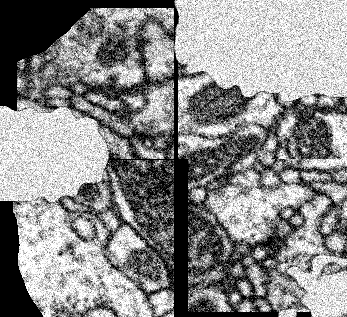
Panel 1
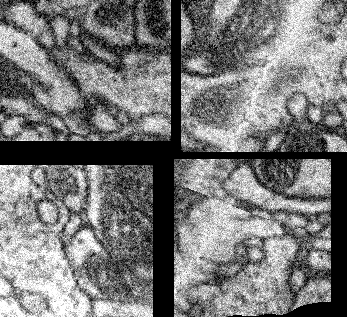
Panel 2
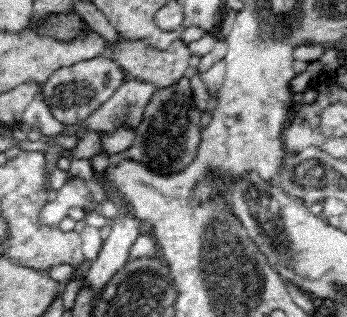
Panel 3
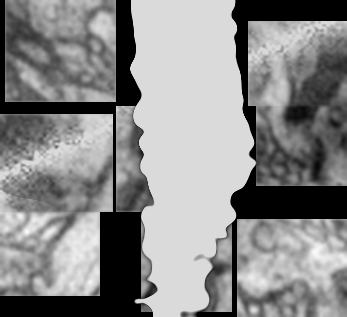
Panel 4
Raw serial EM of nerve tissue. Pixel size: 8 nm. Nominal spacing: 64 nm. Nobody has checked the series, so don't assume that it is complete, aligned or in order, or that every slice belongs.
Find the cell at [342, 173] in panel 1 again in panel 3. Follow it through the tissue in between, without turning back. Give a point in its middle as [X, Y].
[83, 308]

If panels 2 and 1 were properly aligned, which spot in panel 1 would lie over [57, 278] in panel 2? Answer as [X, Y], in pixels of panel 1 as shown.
[116, 288]

